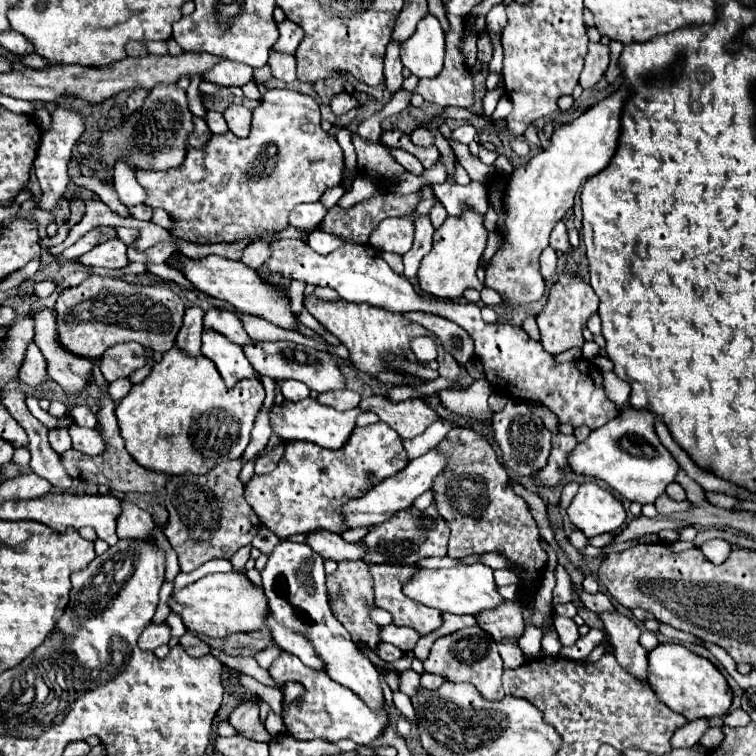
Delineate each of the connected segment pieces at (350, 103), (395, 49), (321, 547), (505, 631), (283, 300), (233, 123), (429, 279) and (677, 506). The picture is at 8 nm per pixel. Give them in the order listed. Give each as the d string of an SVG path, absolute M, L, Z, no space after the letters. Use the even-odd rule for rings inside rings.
M342 91L340 95L336 95L336 97L332 99L332 103L330 103L330 107L332 107L332 111L334 111L336 115L348 113L350 109L354 109L354 107L358 107L358 105L360 105L358 99L356 99L354 95L346 93L346 91Z
M388 45L386 49L386 71L384 71L384 85L390 95L402 89L402 63L400 63L400 45Z
M316 529L316 533L306 535L306 545L312 545L316 553L320 553L324 559L344 561L344 559L360 559L366 549L358 543L346 543L340 535L328 533L326 529Z
M504 601L504 605L498 605L498 609L492 609L488 613L478 613L476 621L478 627L490 633L496 641L502 641L504 637L518 639L524 633L522 605L514 601Z
M180 251L170 255L170 259L166 263L170 267L176 267L194 285L194 289L198 289L210 297L226 301L242 313L262 317L282 329L296 329L298 321L296 321L296 315L290 311L290 297L284 295L282 291L278 291L276 287L270 287L266 281L262 281L258 277L258 273L254 269L246 267L244 263L232 261L226 257L218 257L218 255L208 255L204 259L190 259L190 257L182 255ZM170 259L174 259L174 263L170 263Z
M230 105L224 111L224 119L228 123L228 129L238 135L238 137L246 137L250 133L250 121L252 121L252 111L244 105Z
M466 209L462 217L448 217L440 229L434 233L434 247L424 257L416 279L420 291L438 299L458 299L466 289L484 289L484 283L478 281L476 269L480 267L480 255L484 253L488 233L482 225L482 215Z
M662 493L658 499L656 499L656 509L660 515L670 515L670 513L678 513L678 511L686 511L690 507L688 501L674 501L670 499L666 493Z

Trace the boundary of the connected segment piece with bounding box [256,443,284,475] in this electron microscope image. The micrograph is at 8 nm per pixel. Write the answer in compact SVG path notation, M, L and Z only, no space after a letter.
M280 443L280 445L272 451L272 453L264 455L264 457L260 457L260 459L256 461L256 475L266 475L266 473L272 473L272 471L276 469L278 461L282 459L282 455L284 455L284 445Z

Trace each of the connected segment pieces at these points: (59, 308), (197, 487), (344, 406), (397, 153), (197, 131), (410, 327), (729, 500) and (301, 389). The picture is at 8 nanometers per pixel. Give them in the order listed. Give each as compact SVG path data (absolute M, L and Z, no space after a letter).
M110 275L86 277L80 285L66 289L54 307L60 345L88 359L100 359L108 347L124 341L136 341L146 349L166 353L174 347L184 309L180 295L166 285L132 285Z
M236 459L216 465L216 469L204 475L184 473L184 477L170 477L166 485L168 523L164 527L164 535L178 553L180 569L184 573L198 569L210 559L232 557L258 535L260 521L242 497L244 485L238 479L242 465L242 459Z
M342 389L342 391L332 391L332 393L320 393L318 395L318 403L334 407L338 411L348 411L358 407L360 403L360 395L356 391L350 389Z
M388 149L388 151L390 151L390 155L392 155L408 173L414 173L414 175L422 175L422 173L424 173L422 163L420 163L416 157L412 157L410 153L406 153L406 151L402 151L402 149Z
M194 117L192 119L194 121L194 131L192 131L192 137L188 137L188 143L192 145L192 147L202 147L208 139L210 139L210 129L208 129L208 125L204 123L204 119L202 117Z
M304 295L304 307L316 321L320 321L330 333L334 333L340 339L340 343L348 347L354 367L366 375L376 375L378 371L384 371L384 363L382 363L384 353L392 351L398 357L402 357L404 351L410 349L410 341L414 337L430 335L428 329L408 321L404 315L390 313L382 307L374 307L368 303L350 303L344 299L324 301L316 295Z
M704 491L704 497L708 503L712 503L714 507L720 507L720 509L732 509L738 505L738 499L730 497L730 495L724 495L724 493L708 493Z
M282 381L280 391L288 401L302 401L310 395L310 389L300 381Z

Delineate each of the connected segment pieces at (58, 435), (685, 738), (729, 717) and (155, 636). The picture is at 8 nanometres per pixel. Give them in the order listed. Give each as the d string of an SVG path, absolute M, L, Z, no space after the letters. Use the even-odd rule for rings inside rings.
M66 429L50 431L50 447L52 447L56 453L64 453L64 451L72 449L72 441L70 441L68 431L66 431Z
M696 719L686 723L672 735L672 747L694 747L706 729L708 729L706 719Z
M730 711L724 715L724 725L728 727L740 727L740 725L748 725L750 717L746 711Z
M150 623L144 633L140 635L138 639L138 645L142 651L154 651L156 647L160 645L166 645L170 641L170 627L164 623L164 625L154 625Z

